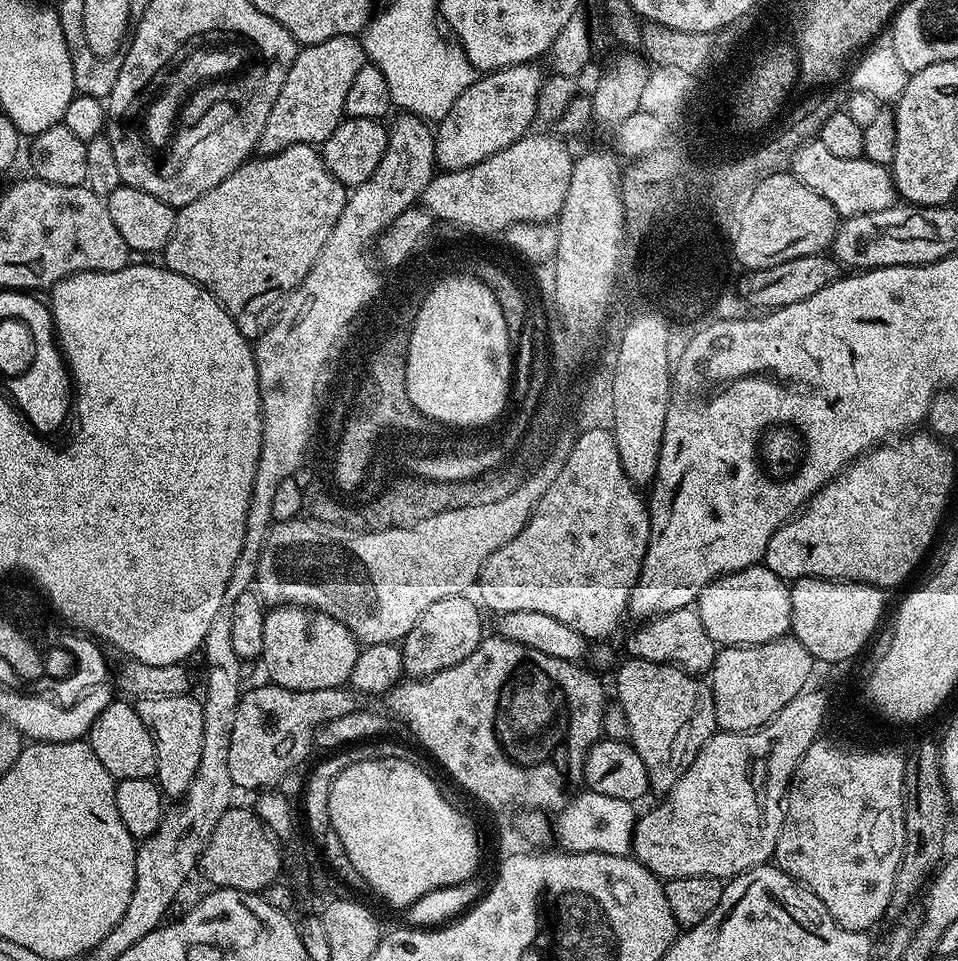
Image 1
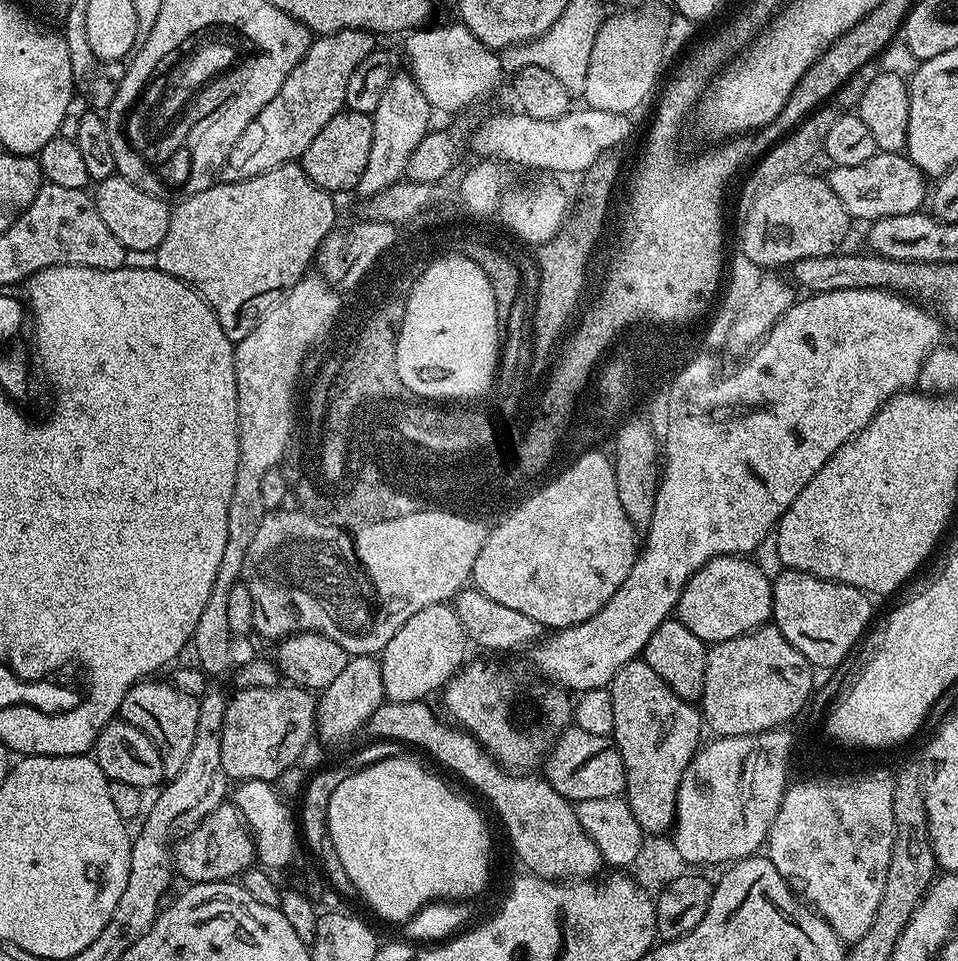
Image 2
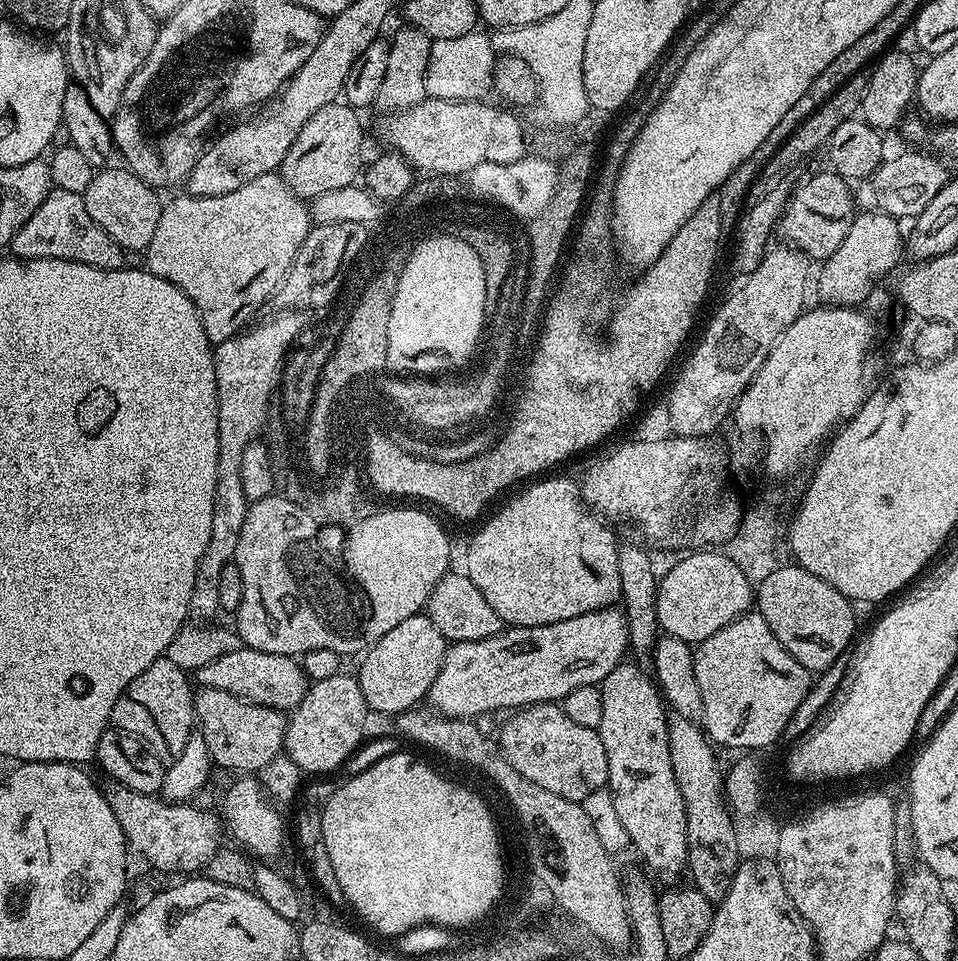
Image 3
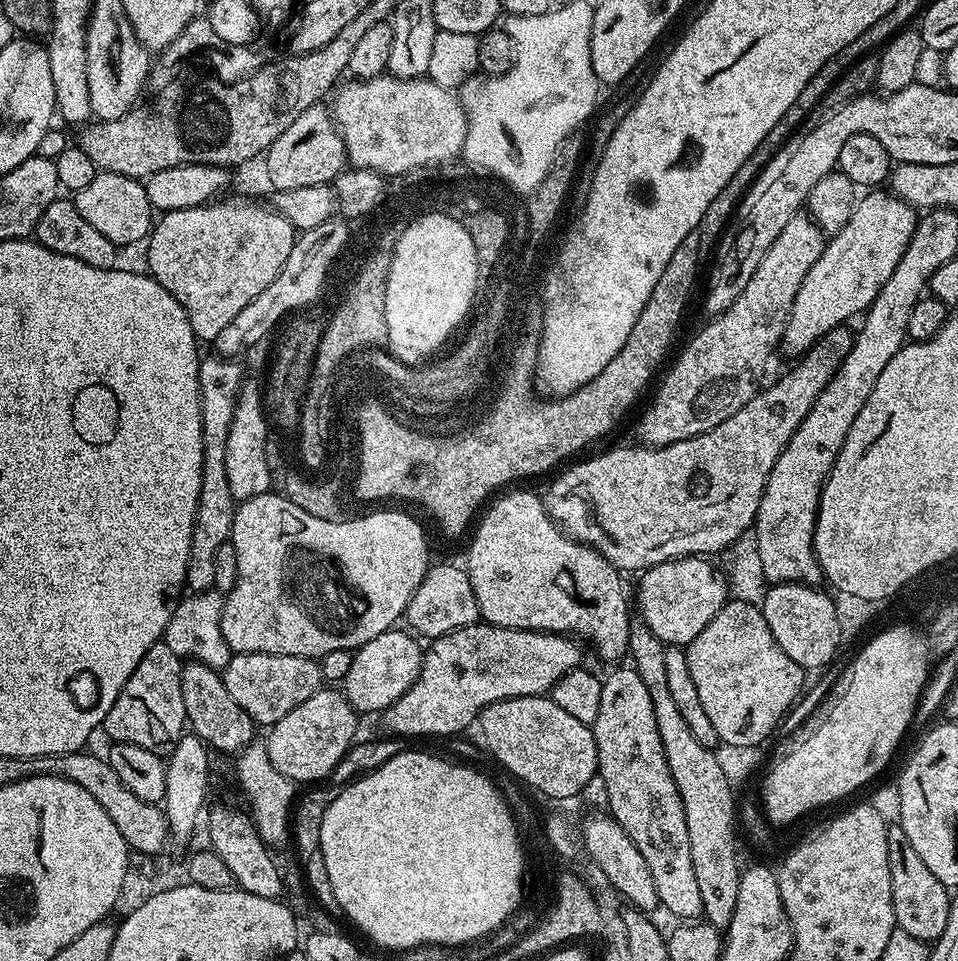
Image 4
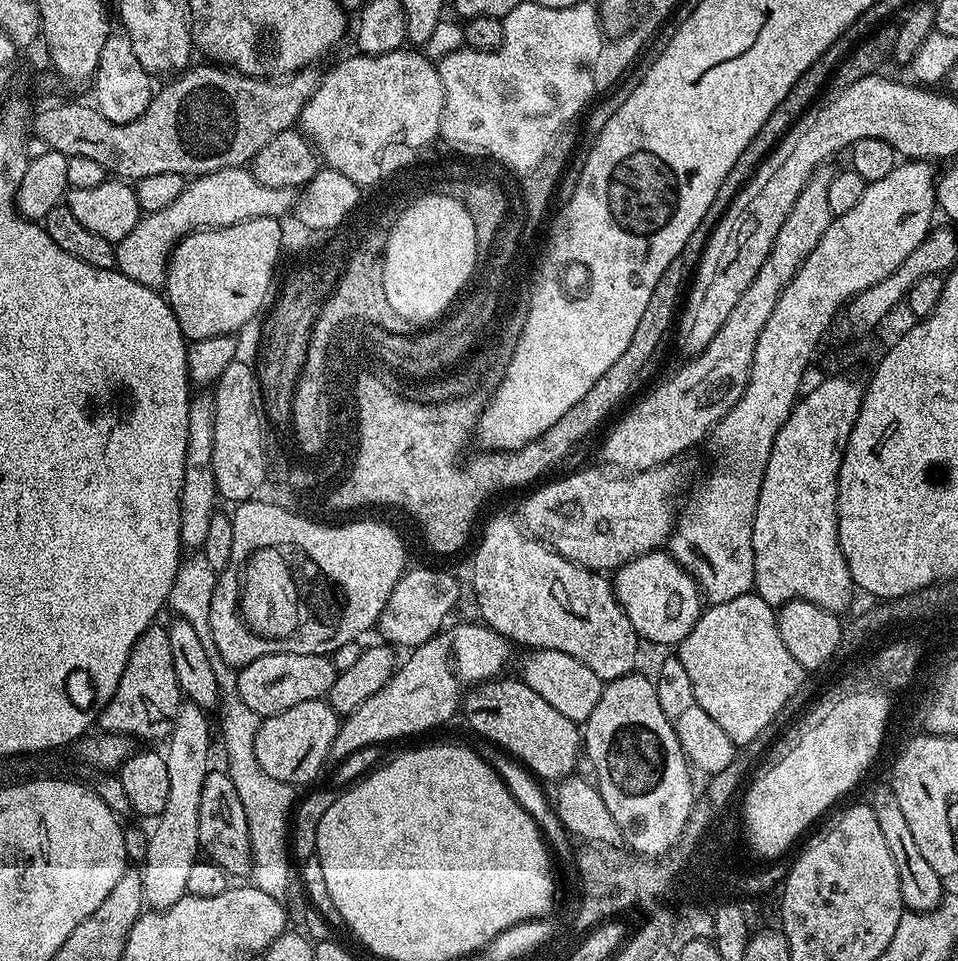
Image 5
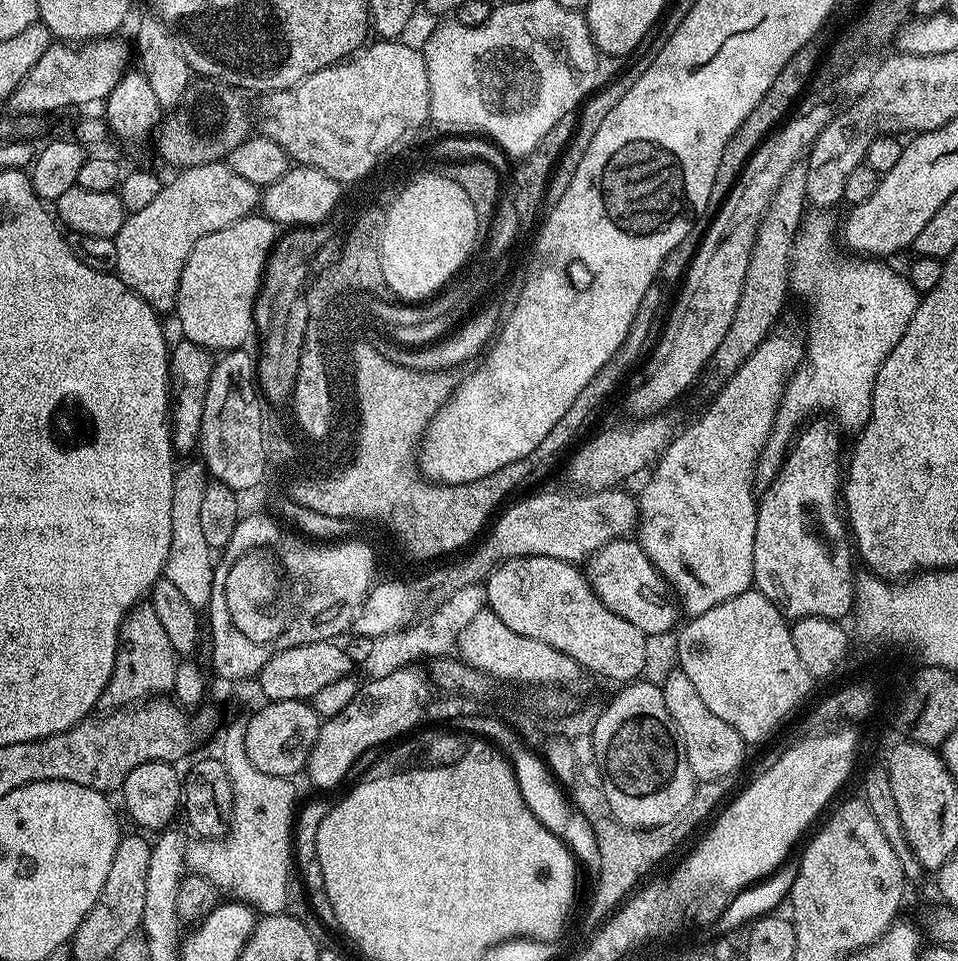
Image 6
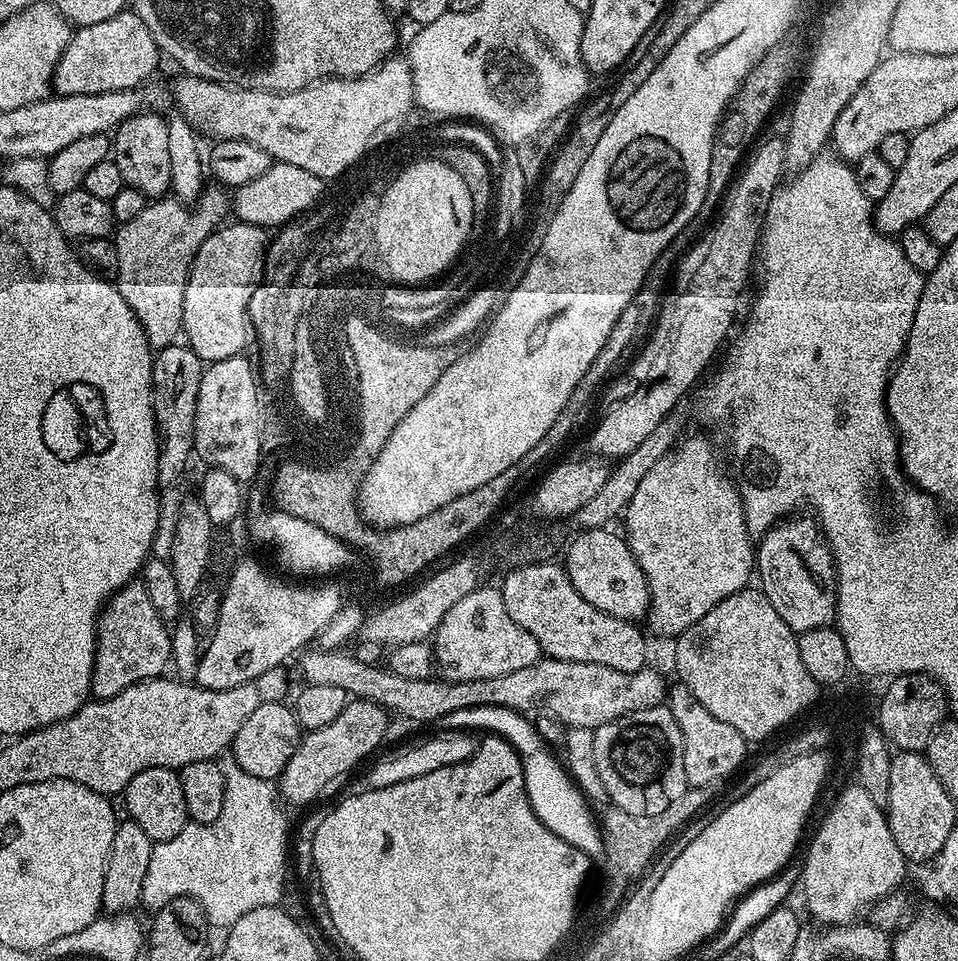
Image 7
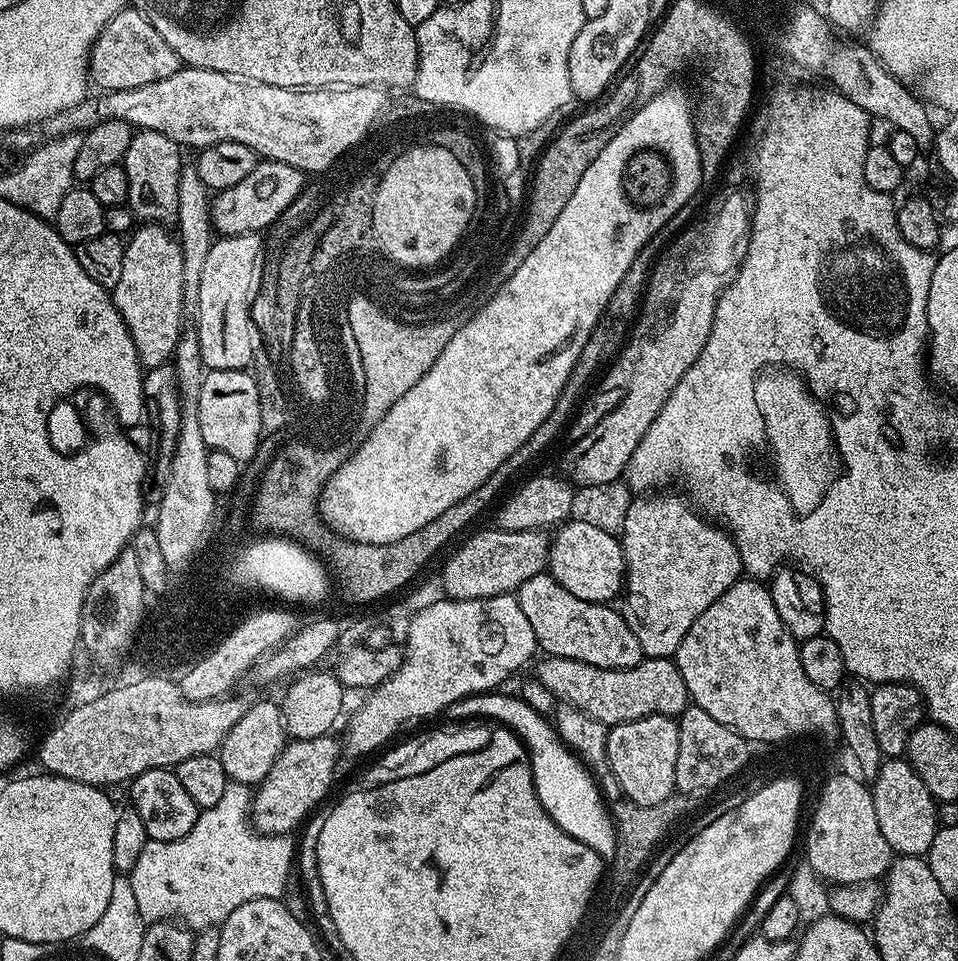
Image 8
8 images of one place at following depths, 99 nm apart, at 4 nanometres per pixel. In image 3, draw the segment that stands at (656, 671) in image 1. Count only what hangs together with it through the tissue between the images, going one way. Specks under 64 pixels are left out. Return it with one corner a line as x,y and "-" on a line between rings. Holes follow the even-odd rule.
621,662
610,674
606,674
604,681
600,683
599,690
602,694
602,722
598,729
602,738
602,746
606,746
606,762
608,763
608,782
607,789
614,798
614,807
618,809
618,819
622,821
622,826
628,835
628,843
640,854
641,858
657,872
664,880
676,882
680,875
685,875
688,862
688,831
686,830
686,806
682,802
682,790
678,790
678,782
674,778
674,766
670,762
670,742
668,741
668,721
669,713
666,711
666,701
658,687
657,681
651,675
648,676
640,668
635,668
629,662

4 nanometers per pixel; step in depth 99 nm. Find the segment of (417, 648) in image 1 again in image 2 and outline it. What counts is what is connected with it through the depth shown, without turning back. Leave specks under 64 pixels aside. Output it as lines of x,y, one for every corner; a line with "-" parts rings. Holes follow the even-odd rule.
451,603
431,604
414,618
406,618
400,629
386,642
378,659
382,670
385,697
394,703
427,701
431,692
439,693
444,685
464,667
470,641

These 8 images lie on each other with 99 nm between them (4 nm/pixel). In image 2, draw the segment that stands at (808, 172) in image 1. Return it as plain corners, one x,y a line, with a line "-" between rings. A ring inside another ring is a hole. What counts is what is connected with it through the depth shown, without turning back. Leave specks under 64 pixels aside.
877,151
870,162
862,162
862,166
837,164
831,170
833,172
826,176
828,185
834,194
838,194
838,198
842,198
842,206
846,206
849,217
856,219
857,216
863,222
921,211
930,192
929,185
924,185
924,173
918,170
918,166
914,166
907,155
899,152

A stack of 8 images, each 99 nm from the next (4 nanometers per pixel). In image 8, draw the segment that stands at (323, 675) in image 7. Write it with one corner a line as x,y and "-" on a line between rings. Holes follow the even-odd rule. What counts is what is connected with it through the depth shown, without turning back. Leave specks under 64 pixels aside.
561,656
543,657
544,661
537,666
534,679
541,683
548,691
552,691
557,701
565,705
578,708
592,720
597,720
609,726
630,722
647,716
679,717
687,713
690,707
690,697
686,690
686,682
682,682
682,674
678,670
675,659
672,658
644,658
640,664
630,669
600,669
590,666
586,662
578,662

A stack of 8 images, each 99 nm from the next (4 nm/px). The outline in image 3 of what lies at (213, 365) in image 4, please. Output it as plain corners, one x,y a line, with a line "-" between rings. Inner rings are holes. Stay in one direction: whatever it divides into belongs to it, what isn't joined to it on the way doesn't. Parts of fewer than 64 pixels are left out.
284,310
281,313
281,316
276,316
257,328
249,327
241,334
215,345
212,354
212,360
216,364
214,374
218,402
218,482
214,490
214,522
210,530
210,542
206,546
206,554
202,554
202,562
198,564
194,594
190,594
188,620
193,625
207,625
215,621
212,619
216,612
221,611
218,582
222,579
222,570
226,570
226,566
236,559
238,538
242,534
242,522
246,522
250,503
246,498
246,490
242,490
240,471
244,452
263,430
264,423
268,420
268,403
271,400
273,403
286,357
305,331
303,311

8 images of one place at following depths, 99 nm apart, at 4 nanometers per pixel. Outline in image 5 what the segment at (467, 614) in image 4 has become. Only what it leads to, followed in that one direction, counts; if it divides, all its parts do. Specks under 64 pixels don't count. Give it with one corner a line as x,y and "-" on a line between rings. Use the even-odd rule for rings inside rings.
409,567
394,586
378,621
378,632
389,645
411,650
422,646
445,627
448,615
460,600
460,584
440,568

